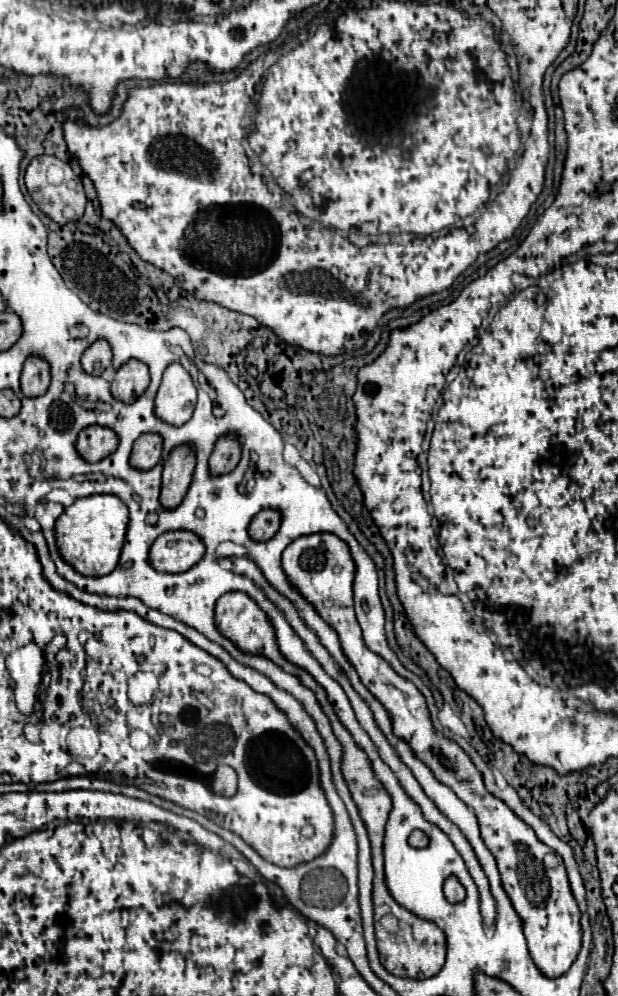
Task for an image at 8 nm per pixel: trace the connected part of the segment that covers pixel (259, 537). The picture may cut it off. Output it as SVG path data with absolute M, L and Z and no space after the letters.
M261 510L249 524L249 536L255 542L267 542L275 536L281 524L281 514L277 510Z

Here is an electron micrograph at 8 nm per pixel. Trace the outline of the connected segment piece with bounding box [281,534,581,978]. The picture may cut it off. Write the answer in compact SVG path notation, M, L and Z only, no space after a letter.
M311 534L293 540L281 558L281 568L287 574L291 586L317 610L317 614L337 632L343 654L357 670L361 682L367 690L387 708L393 720L393 732L409 744L413 754L425 762L435 778L447 786L455 786L455 794L467 800L475 808L481 838L489 852L497 860L503 890L507 892L515 912L523 920L523 932L529 944L529 954L535 966L547 978L557 978L565 974L581 950L581 926L579 908L571 894L567 876L561 870L545 870L543 856L551 852L543 842L537 840L535 832L517 818L501 800L489 794L483 786L479 770L473 766L471 758L455 742L437 734L431 726L425 698L415 688L413 682L401 678L381 656L371 652L363 644L361 628L353 612L353 576L355 564L351 560L349 548L335 534Z

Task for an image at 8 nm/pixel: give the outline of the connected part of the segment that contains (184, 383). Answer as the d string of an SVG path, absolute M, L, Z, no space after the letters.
M171 364L155 398L155 416L171 426L185 424L193 414L195 402L197 390L189 372L181 364Z

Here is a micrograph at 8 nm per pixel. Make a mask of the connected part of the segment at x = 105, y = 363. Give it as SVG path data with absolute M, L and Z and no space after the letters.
M105 340L93 342L81 358L83 370L91 376L101 376L111 366L111 348Z

